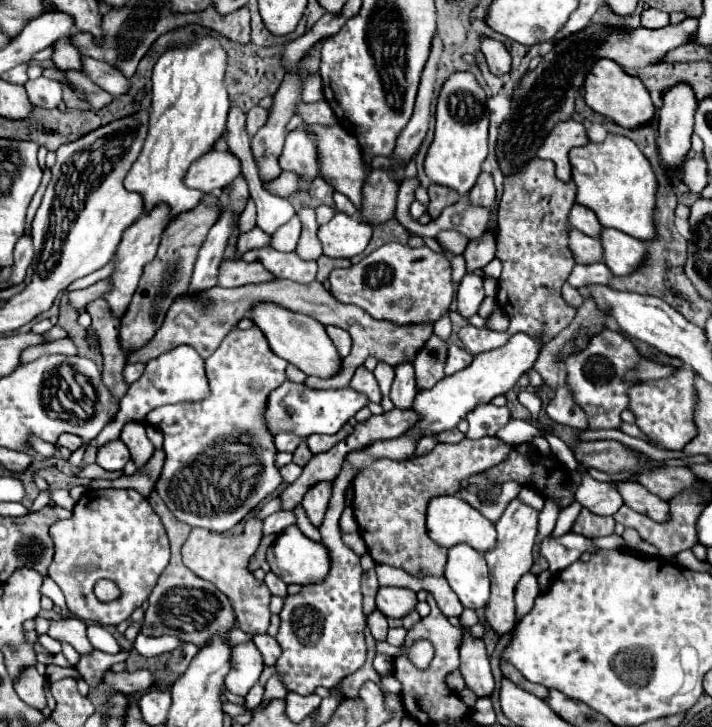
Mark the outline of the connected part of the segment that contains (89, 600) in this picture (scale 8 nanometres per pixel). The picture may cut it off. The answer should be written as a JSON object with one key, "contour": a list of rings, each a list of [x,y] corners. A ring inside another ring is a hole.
{"contour":[[[133,489],[87,491],[77,501],[73,517],[51,527],[51,537],[55,541],[55,559],[49,567],[49,577],[63,591],[67,609],[73,617],[103,627],[129,619],[133,609],[141,607],[151,595],[151,589],[169,563],[169,539],[163,523],[153,507]],[[99,579],[115,581],[121,597],[101,603],[93,593],[93,585]]]}

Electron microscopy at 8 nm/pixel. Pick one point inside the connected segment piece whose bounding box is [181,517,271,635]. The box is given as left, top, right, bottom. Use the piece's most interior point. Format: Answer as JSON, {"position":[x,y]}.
{"position":[221,560]}

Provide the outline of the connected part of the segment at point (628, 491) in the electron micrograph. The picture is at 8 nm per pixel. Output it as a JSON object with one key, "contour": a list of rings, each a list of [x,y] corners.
{"contour":[[[619,483],[619,493],[627,507],[637,513],[651,517],[657,523],[665,523],[669,519],[669,503],[661,497],[653,495],[639,483]]]}

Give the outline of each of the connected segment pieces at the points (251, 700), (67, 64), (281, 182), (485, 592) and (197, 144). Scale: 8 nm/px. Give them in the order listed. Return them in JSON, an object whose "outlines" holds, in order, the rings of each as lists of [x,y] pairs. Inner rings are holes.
{"outlines":[[[[259,683],[254,685],[245,697],[246,707],[250,709],[254,709],[255,707],[257,707],[263,699],[263,694],[264,687],[261,686]]],[[[71,35],[67,37],[61,37],[53,43],[53,57],[51,61],[55,63],[57,69],[63,69],[63,71],[83,71],[83,65],[81,65],[81,51],[77,49],[77,45],[73,45],[71,41]]],[[[281,173],[279,179],[275,179],[275,183],[267,183],[265,189],[279,197],[289,197],[291,193],[295,193],[295,183],[299,183],[299,179],[295,179],[295,175]]],[[[453,545],[447,553],[447,565],[443,577],[459,597],[463,607],[483,609],[489,599],[489,575],[487,563],[481,553],[469,545]]],[[[195,37],[193,45],[171,49],[155,63],[149,133],[141,155],[125,177],[125,189],[143,197],[145,213],[163,203],[169,207],[169,215],[177,217],[201,203],[205,193],[187,187],[183,177],[189,165],[209,153],[225,131],[229,113],[229,97],[223,83],[225,65],[227,55],[217,37]]]]}

